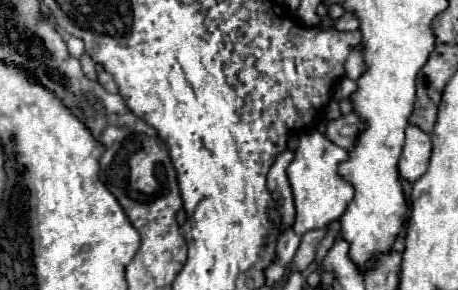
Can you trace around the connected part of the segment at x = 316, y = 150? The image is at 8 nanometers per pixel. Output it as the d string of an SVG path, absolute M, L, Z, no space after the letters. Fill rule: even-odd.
M309 130L301 134L299 146L295 150L295 158L287 168L287 176L293 188L297 216L293 230L303 236L309 230L325 228L333 220L339 220L345 212L347 204L353 200L353 186L339 174L339 164L349 158L349 152L327 140L321 132Z

